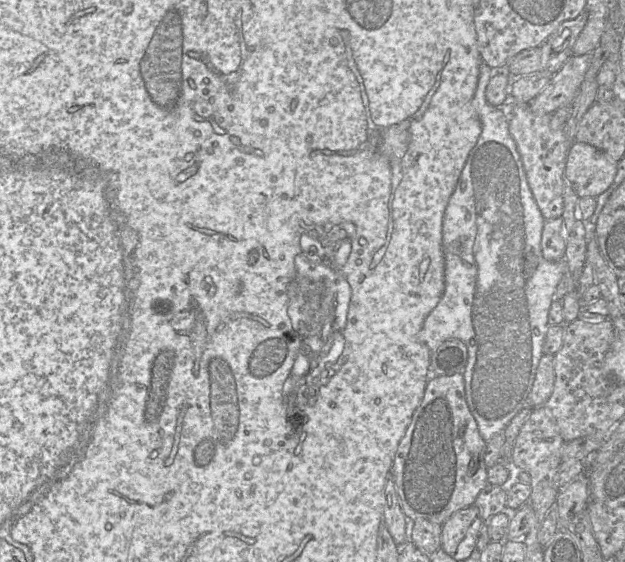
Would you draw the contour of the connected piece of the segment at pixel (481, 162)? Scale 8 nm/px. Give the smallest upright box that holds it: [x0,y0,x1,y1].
[419,62,567,442]

